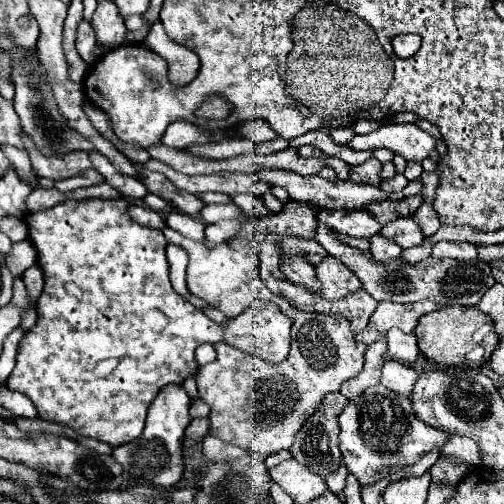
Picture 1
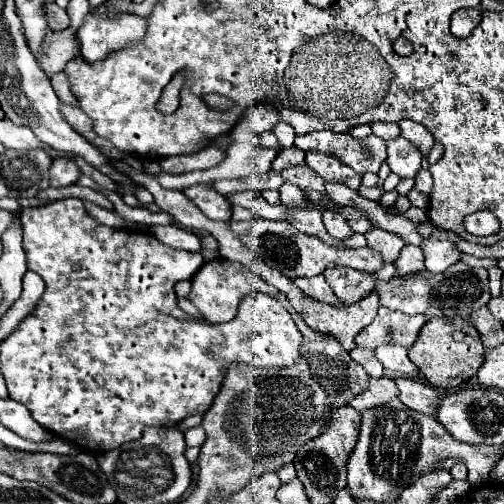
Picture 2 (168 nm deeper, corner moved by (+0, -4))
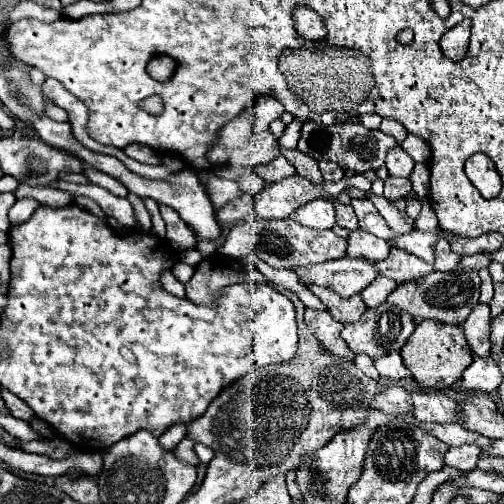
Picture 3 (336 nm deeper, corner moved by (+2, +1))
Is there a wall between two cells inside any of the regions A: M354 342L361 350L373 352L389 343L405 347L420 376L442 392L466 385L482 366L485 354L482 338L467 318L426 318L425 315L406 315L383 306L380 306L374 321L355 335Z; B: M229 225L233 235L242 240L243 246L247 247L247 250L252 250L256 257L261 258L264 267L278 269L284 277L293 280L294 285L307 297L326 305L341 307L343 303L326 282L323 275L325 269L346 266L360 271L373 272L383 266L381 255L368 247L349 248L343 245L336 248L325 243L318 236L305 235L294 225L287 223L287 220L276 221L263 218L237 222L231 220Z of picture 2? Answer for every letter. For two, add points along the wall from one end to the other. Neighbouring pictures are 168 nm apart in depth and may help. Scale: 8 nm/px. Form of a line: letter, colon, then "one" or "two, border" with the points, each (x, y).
A: two, border (429, 318), (421, 327), (409, 350)
B: two, border (322, 274), (318, 273), (292, 279)

